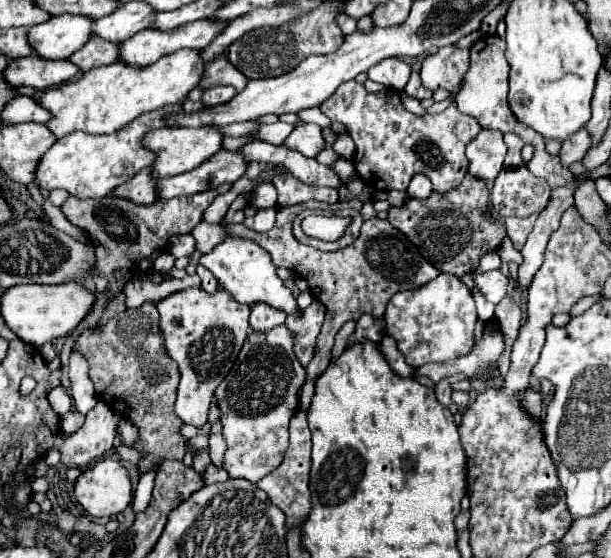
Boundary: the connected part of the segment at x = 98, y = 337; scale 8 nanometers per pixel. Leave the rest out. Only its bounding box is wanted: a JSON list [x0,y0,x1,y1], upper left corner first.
[73,302,187,472]

